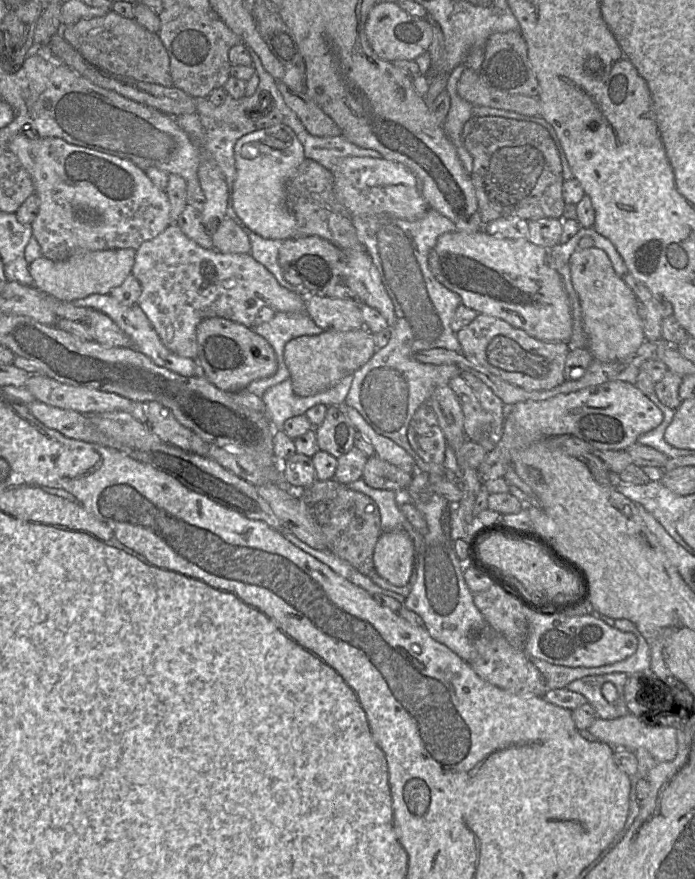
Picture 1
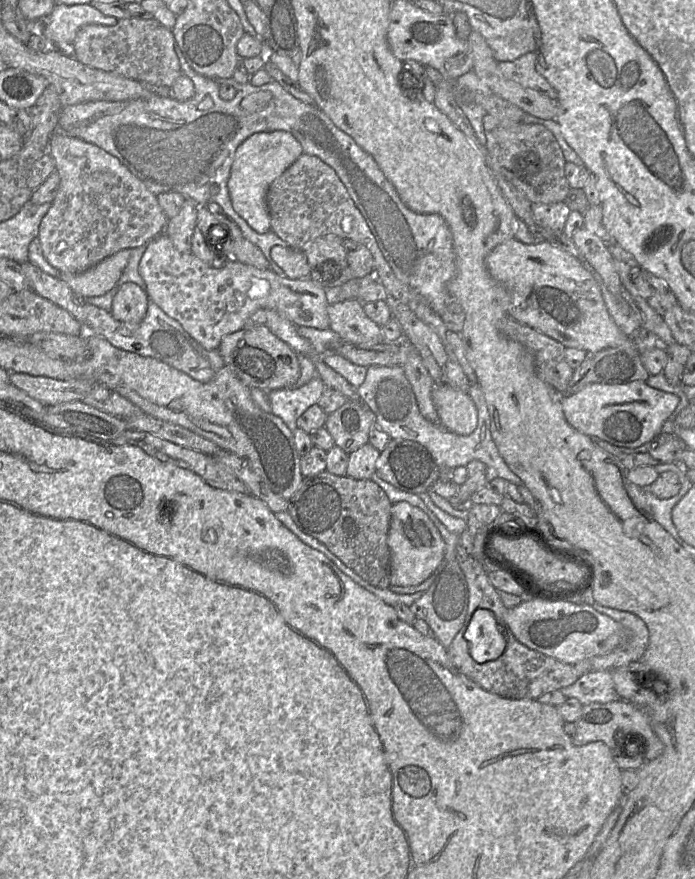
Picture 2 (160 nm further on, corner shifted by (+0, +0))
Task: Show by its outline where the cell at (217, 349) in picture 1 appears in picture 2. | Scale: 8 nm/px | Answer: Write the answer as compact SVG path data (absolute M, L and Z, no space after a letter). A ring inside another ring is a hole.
M266 325L242 328L226 335L217 349L225 366L249 388L263 391L294 387L300 377L298 355L282 340L277 338Z

